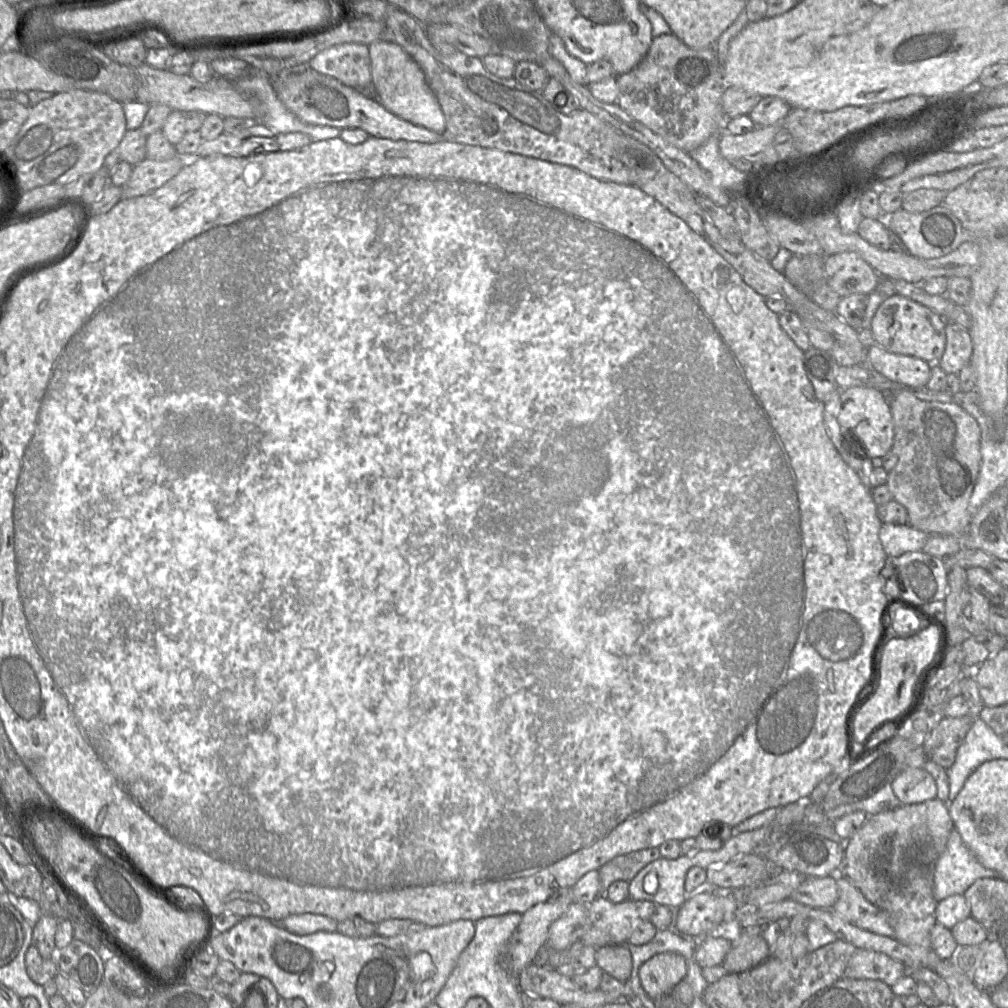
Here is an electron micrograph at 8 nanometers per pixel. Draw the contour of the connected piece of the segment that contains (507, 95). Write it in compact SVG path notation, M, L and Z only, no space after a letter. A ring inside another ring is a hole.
M394 6L388 7L387 15L383 21L393 33L395 43L413 58L425 74L426 81L445 117L444 140L495 148L564 164L577 168L599 180L630 185L630 169L622 163L617 155L618 135L625 134L613 125L582 108L578 108L571 114L559 112L543 97L541 91L526 88L512 77L500 78L491 74L484 67L481 58L467 56L459 51L455 51L451 55L440 54L427 37L425 26Z

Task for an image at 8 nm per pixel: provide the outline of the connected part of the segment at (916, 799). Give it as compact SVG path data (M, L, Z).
M924 768L904 769L891 785L901 805L921 803L937 797L936 782Z

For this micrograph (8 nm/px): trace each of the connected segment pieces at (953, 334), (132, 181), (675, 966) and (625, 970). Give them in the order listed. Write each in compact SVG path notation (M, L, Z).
M947 322L945 333L945 350L938 365L947 374L958 374L964 366L971 363L973 342L970 329L954 322Z
M178 155L164 161L144 159L133 166L129 180L122 187L122 199L139 197L159 189L183 167L183 158Z
M677 952L656 954L639 968L641 985L652 999L670 993L686 974L687 961Z
M607 944L596 949L596 965L622 982L626 982L632 972L632 955L627 945Z

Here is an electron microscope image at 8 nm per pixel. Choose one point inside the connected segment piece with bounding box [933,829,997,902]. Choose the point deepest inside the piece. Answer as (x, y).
(957, 868)

